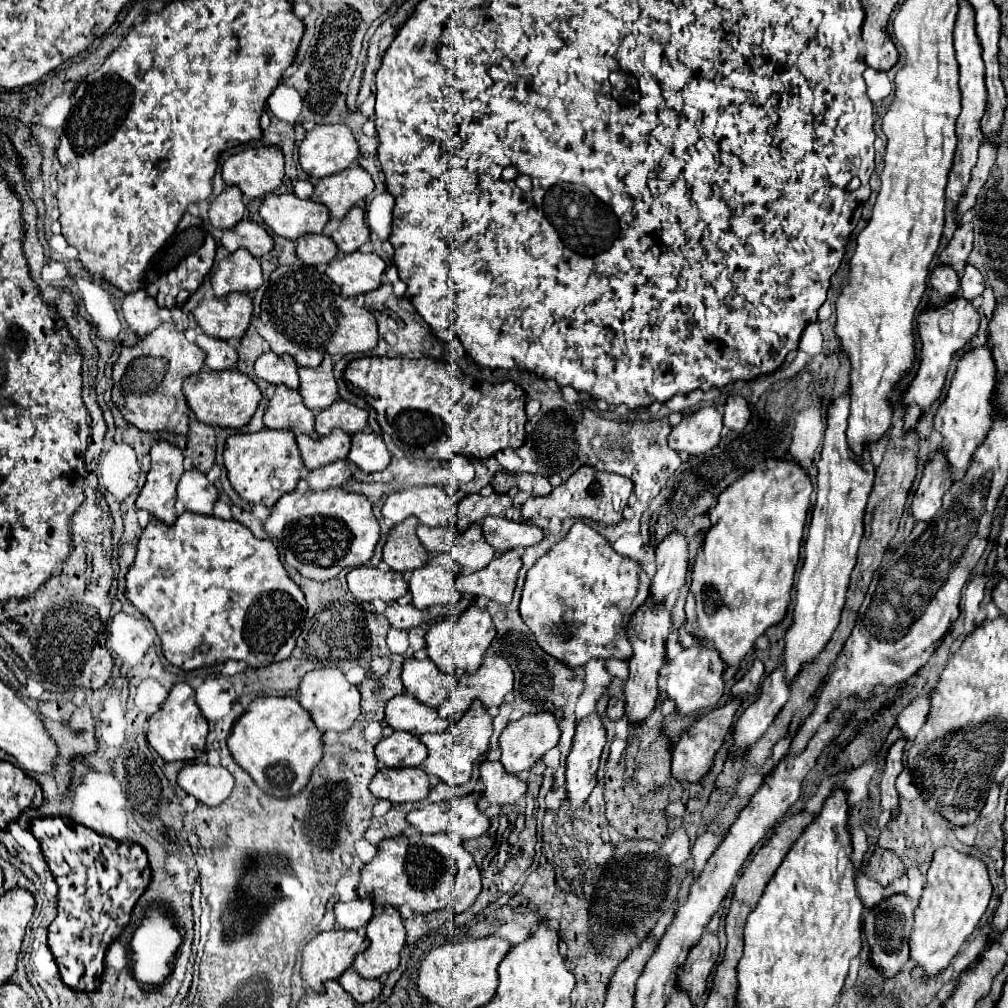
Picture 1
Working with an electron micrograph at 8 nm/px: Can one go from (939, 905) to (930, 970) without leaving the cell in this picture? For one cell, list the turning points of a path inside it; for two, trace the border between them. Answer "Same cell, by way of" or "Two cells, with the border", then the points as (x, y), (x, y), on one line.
Same cell, by way of (926, 959)

